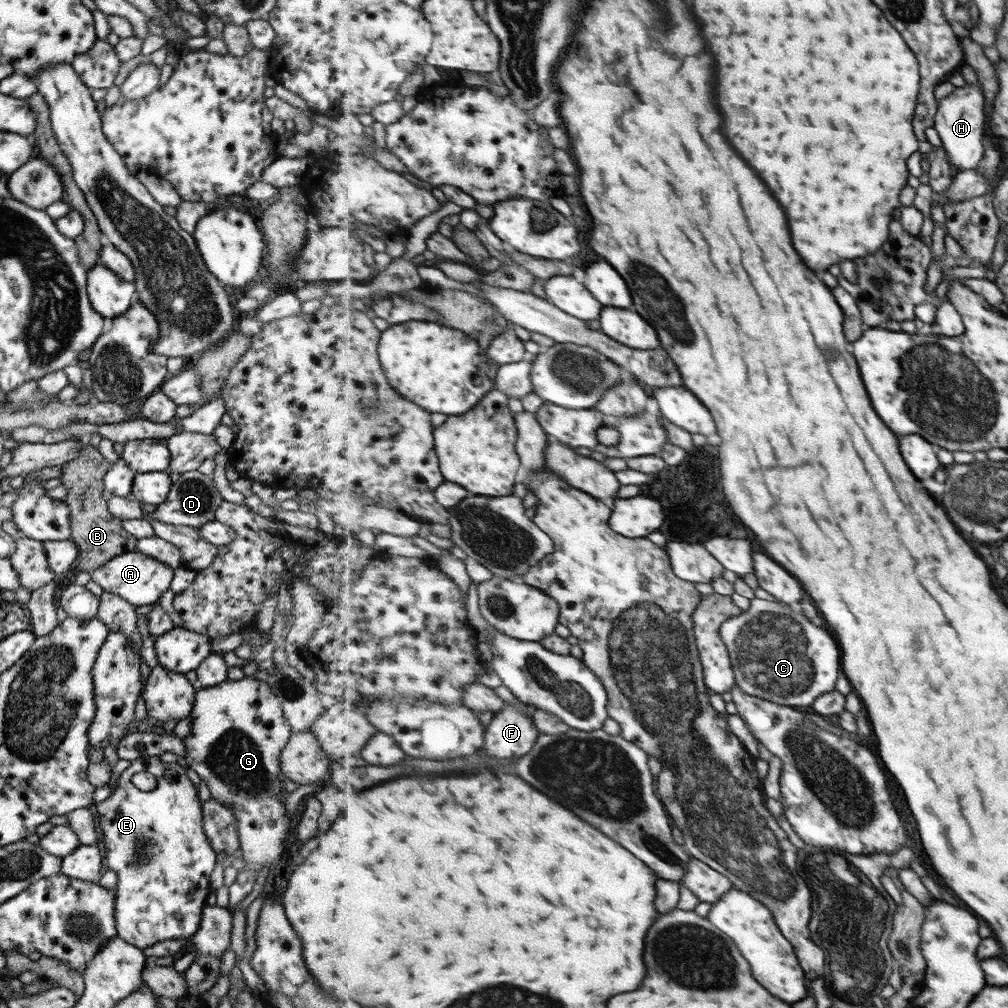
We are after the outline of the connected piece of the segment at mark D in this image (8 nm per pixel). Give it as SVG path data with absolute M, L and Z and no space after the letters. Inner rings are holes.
M199 470L187 471L173 477L171 489L167 498L155 506L153 514L147 514L149 519L155 519L161 523L173 525L187 525L200 527L202 524L214 520L214 511L222 502L221 496L215 489L212 476L203 474Z

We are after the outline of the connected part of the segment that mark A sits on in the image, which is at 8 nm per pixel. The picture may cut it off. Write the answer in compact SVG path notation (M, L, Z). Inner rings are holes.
M134 550L110 558L109 561L92 570L89 576L91 582L95 582L97 586L102 588L102 592L115 594L136 608L143 605L151 605L158 601L159 596L167 588L170 588L172 570L173 568L170 566Z

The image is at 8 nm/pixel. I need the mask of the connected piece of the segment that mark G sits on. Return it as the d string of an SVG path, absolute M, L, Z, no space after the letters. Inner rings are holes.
M244 676L242 679L237 680L225 680L215 686L196 687L193 704L188 716L192 718L191 728L189 733L182 738L185 752L184 756L179 760L182 766L191 768L191 770L199 776L200 780L205 783L205 786L209 789L210 798L216 800L219 804L226 804L226 806L230 808L230 811L233 813L236 820L235 824L239 843L238 852L245 865L237 871L235 880L233 880L233 883L228 886L228 906L232 907L238 902L241 902L241 900L253 890L253 886L255 886L255 882L257 882L257 874L263 870L264 866L275 864L275 862L281 858L281 852L283 852L283 848L285 848L285 836L287 836L288 833L290 818L285 815L285 806L283 805L283 799L285 796L282 793L282 782L279 778L281 772L278 760L281 749L285 746L291 733L290 726L282 715L281 705L278 698L275 698L275 695L271 692L268 684L265 681L255 679L254 676Z

